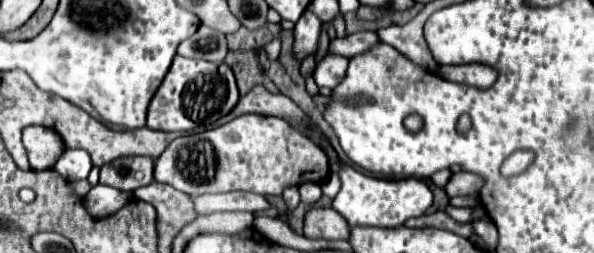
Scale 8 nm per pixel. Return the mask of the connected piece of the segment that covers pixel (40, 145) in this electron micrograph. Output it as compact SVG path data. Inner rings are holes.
M28 126L22 134L22 142L28 152L32 170L54 168L58 156L65 151L65 145L58 132L44 126Z

